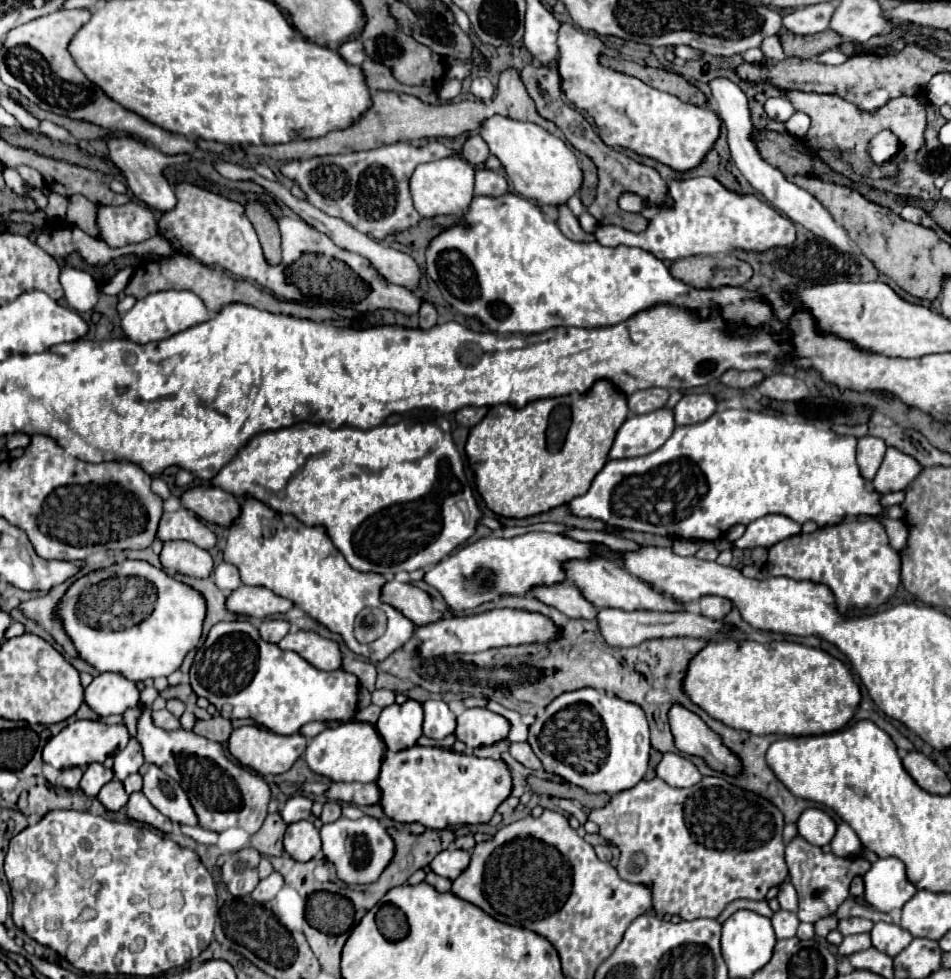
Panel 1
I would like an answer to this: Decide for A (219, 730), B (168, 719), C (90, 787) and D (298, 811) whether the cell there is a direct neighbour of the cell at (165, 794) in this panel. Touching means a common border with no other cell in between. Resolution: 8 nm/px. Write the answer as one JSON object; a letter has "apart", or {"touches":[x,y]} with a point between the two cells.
{"A":"apart","B":"apart","C":"apart","D":"apart"}

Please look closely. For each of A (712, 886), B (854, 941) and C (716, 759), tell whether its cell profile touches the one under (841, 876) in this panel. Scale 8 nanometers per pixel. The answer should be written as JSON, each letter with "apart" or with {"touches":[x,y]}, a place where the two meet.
{"A":{"touches":[785,862]},"B":"apart","C":"apart"}

